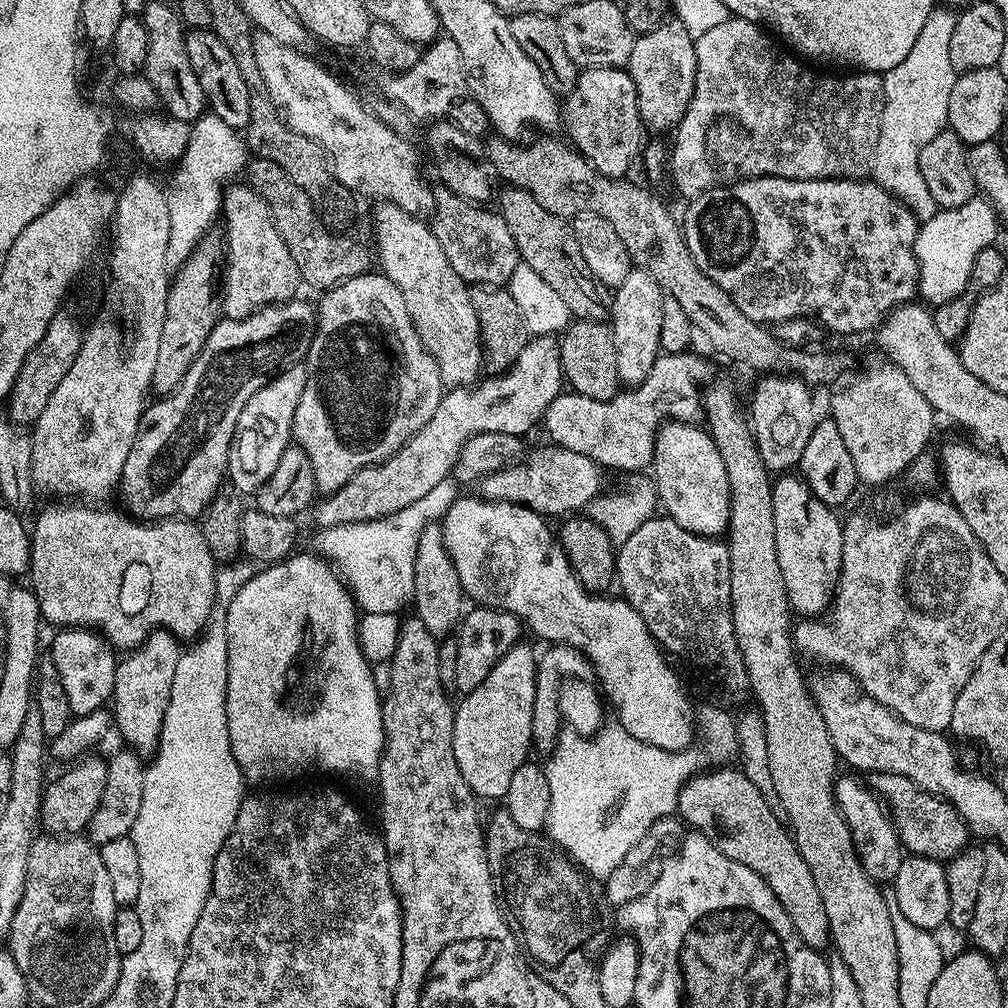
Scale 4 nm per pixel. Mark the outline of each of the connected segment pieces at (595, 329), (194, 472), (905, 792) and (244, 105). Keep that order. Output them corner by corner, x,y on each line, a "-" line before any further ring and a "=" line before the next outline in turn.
573,319
559,337
559,342
567,387
576,395
591,400
613,400
621,391
622,381
618,374
618,350
614,346
611,327
598,320
=
293,298
287,300
284,304
267,304
265,308
260,308
253,316
247,316
241,320
230,320
221,318
214,326
214,330
210,330
210,338
206,338
206,346
202,346
202,350
198,354
198,358
194,358
194,362
190,366
190,370
186,370
186,374
182,378
182,382
173,392
167,396
157,399
157,404
149,403
143,414
140,415
140,429
134,438
134,446
130,446
130,455
126,457
126,466
122,470
122,478
120,479
119,491
124,492
123,507
135,519
141,522
155,522
158,520
166,520
169,518
200,518
203,517
205,508
208,507
210,501
221,491
220,483
225,483
226,473
228,470
228,455
232,449
232,439
236,433
238,426
238,414
242,414
242,406
246,406
246,402
250,402
250,398
262,385
268,383
273,376
279,372
285,372
287,368
301,363
307,357
312,339
316,333
316,314
317,309
312,308
306,301
301,298
=
873,772
870,787
884,801
892,818
892,825
905,853
925,856
931,860
947,862
960,855
970,844
970,833
963,818
953,810
951,804
934,794
923,792
910,778
893,772
=
193,28
185,31
184,45
190,58
190,66
194,66
194,74
198,74
198,82
202,86
211,115
222,118
226,126
237,130
247,129
250,122
250,89
246,86
246,78
242,78
242,70
238,70
238,62
234,62
234,54
230,54
226,42
218,38
218,34
209,28

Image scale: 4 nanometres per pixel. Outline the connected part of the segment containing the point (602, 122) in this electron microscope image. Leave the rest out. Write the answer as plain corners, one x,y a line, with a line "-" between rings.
624,68
583,69
563,101
562,128
568,131
571,147
596,171
612,180
627,177
628,167
640,148
642,133
636,91
630,74

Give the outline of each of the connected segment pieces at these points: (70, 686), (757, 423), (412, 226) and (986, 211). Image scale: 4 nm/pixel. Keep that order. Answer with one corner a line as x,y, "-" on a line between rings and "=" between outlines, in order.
64,628
57,632
60,633
52,640
50,659
58,669
58,678
62,678
62,690
66,690
66,702
70,702
73,717
89,716
91,712
101,711
112,699
117,653
95,630
=
764,374
753,390
752,416
750,412
750,424
756,437
756,448
760,451
760,457
764,467
772,474
784,474
795,469
802,458
802,450
806,450
806,442
810,442
810,434
814,434
818,413
816,404
812,401
813,389
796,376
787,374
=
380,202
376,208
376,248
374,244
374,252
378,257
379,271
386,277
390,278
390,282
394,282
394,286
402,294
402,302
406,302
406,310
409,318
412,319
413,326
416,327
416,333
420,339
421,346
426,349
432,358
438,370
440,371
440,380
448,388
467,388
479,381
482,376
482,369
484,366
484,349
480,346
480,323
478,322
478,314
472,305
472,292
469,285
464,283
463,278
454,270
454,266
450,266
450,258
446,258
446,250
442,250
442,246
438,242
435,231
431,227
424,225
425,221
418,216
412,216
406,210
402,210
397,204
391,202
=
973,198
957,208
937,210
919,225
914,254
918,266
918,296
925,305
945,304
968,289
974,258
984,248
993,247
996,236
996,212
984,200

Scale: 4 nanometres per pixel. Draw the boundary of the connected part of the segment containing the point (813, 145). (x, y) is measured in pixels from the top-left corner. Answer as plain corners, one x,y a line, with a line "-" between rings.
739,18
718,22
718,26
706,30
706,34
695,37
695,56
692,97
684,117
674,129
676,141
672,144
672,180
682,195
695,198
701,192
707,192
717,186
724,186
737,180
750,180
754,176
777,176
791,180
863,180
871,173
872,155
878,142
884,109
884,77
881,73
856,70
848,74
852,76
823,76
822,73
812,69
815,67
809,66
803,59
797,58
791,51
781,47
761,25

